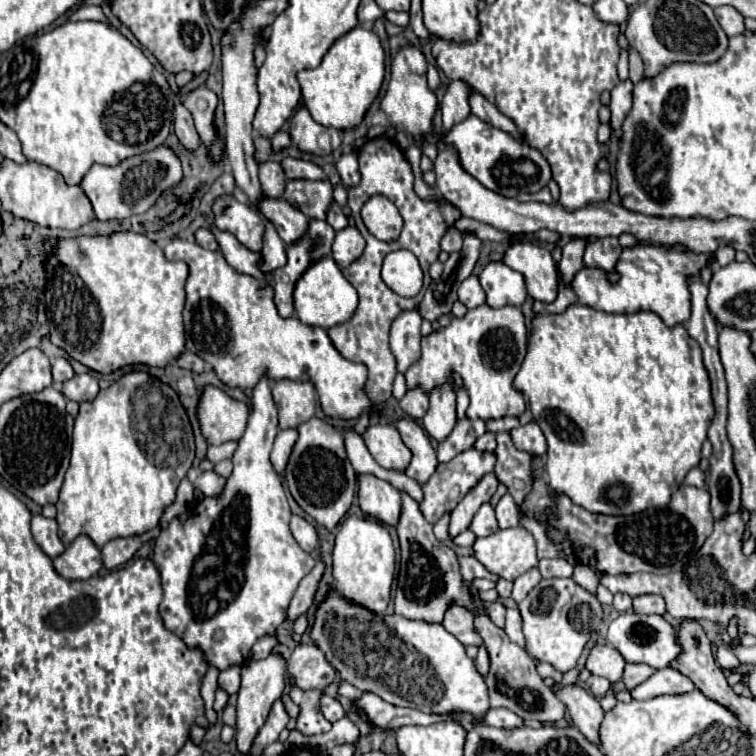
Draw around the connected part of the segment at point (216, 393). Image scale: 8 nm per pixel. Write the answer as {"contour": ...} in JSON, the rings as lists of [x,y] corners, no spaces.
{"contour":[[[203,386],[197,402],[197,420],[207,444],[239,440],[247,424],[247,406],[217,386]]]}

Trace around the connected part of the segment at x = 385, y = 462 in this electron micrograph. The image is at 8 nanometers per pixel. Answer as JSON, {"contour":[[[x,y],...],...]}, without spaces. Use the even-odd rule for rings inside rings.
{"contour":[[[371,424],[363,432],[363,440],[375,462],[387,470],[405,470],[411,462],[411,452],[403,444],[399,432],[387,424]]]}

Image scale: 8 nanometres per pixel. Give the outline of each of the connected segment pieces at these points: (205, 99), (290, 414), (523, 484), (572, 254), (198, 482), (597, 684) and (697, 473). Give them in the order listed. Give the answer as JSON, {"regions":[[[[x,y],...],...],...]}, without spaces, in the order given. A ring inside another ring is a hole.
{"regions":[[[[197,86],[193,92],[189,92],[185,96],[183,104],[193,114],[195,128],[197,128],[201,140],[205,140],[205,146],[209,148],[211,158],[213,160],[221,158],[223,142],[217,138],[217,130],[213,126],[213,112],[217,108],[217,96],[209,88]]],[[[279,380],[271,386],[271,394],[279,412],[279,428],[297,428],[313,418],[317,408],[317,394],[309,382]]],[[[497,432],[495,438],[497,438],[495,474],[499,482],[507,486],[515,504],[521,504],[521,500],[525,500],[525,496],[529,494],[533,482],[531,456],[527,452],[517,450],[507,432]]],[[[581,238],[567,240],[567,244],[561,248],[563,256],[559,262],[559,272],[565,286],[571,286],[575,274],[583,268],[583,252],[585,252],[585,240]]],[[[209,470],[209,472],[201,472],[193,484],[203,496],[217,496],[217,494],[221,494],[221,488],[225,486],[225,478],[221,478],[213,470]]],[[[591,676],[591,678],[587,680],[587,686],[589,686],[589,690],[591,690],[591,694],[593,694],[595,698],[601,698],[601,696],[611,688],[609,680],[605,680],[605,678],[601,678],[601,676]]],[[[693,468],[693,470],[687,474],[685,484],[689,484],[689,486],[697,486],[697,488],[703,488],[703,486],[705,486],[705,474],[703,474],[703,470],[701,470],[701,468]]]]}

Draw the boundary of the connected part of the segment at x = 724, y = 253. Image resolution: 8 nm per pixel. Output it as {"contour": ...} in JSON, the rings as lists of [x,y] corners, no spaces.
{"contour":[[[721,246],[715,250],[715,260],[719,266],[727,266],[729,262],[735,260],[735,250],[729,248],[729,246]]]}

